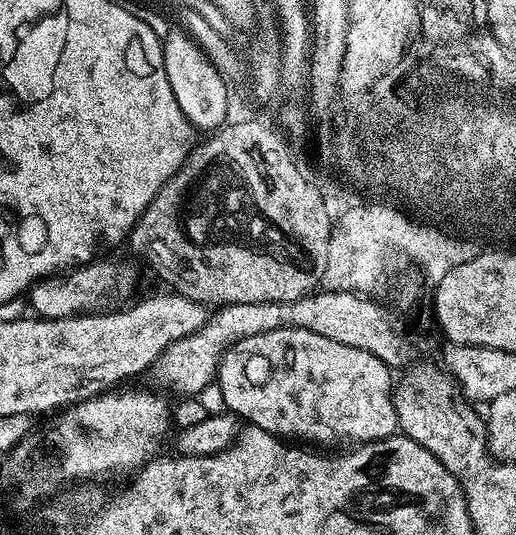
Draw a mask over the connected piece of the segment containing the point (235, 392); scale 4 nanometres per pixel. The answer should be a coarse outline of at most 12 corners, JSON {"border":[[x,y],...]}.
{"border":[[288,327],[288,379],[220,358],[226,408],[324,449],[397,434],[394,375],[374,353]]}

